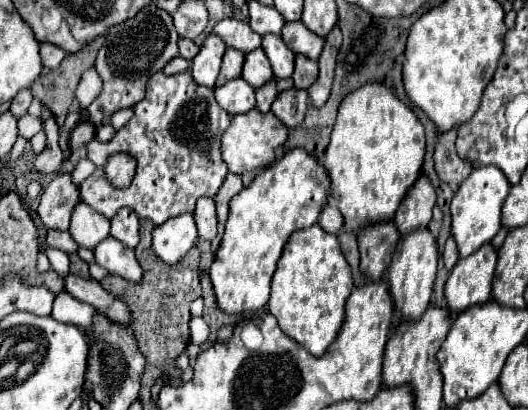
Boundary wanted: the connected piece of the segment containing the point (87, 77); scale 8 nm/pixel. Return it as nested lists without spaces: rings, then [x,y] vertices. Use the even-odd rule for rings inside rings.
[[[95,67],[87,69],[79,81],[79,103],[81,107],[87,107],[91,101],[97,99],[101,93],[101,77],[97,75]]]

